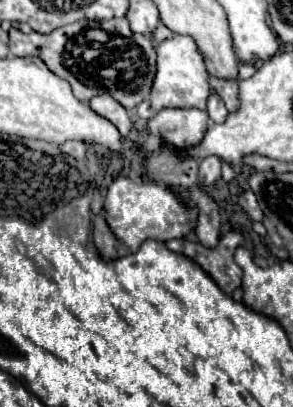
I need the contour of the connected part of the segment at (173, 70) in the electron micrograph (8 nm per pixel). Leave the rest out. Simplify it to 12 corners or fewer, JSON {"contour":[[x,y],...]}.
{"contour":[[190,36],[156,48],[152,110],[206,110],[208,70]]}

